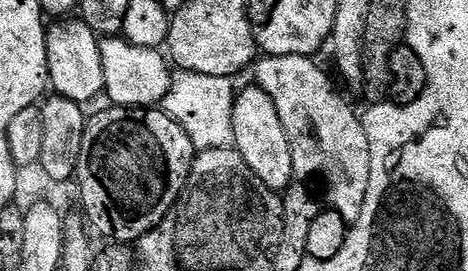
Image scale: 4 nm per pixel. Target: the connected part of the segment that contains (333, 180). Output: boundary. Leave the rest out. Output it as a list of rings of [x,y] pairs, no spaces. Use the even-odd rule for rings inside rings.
[[[267,56],[254,65],[254,83],[273,98],[273,106],[277,106],[277,114],[281,114],[281,126],[285,126],[289,138],[296,177],[307,182],[310,176],[324,176],[330,207],[350,226],[361,218],[365,194],[369,190],[369,138],[360,113],[355,113],[335,93],[330,78],[315,62],[309,56]]]

